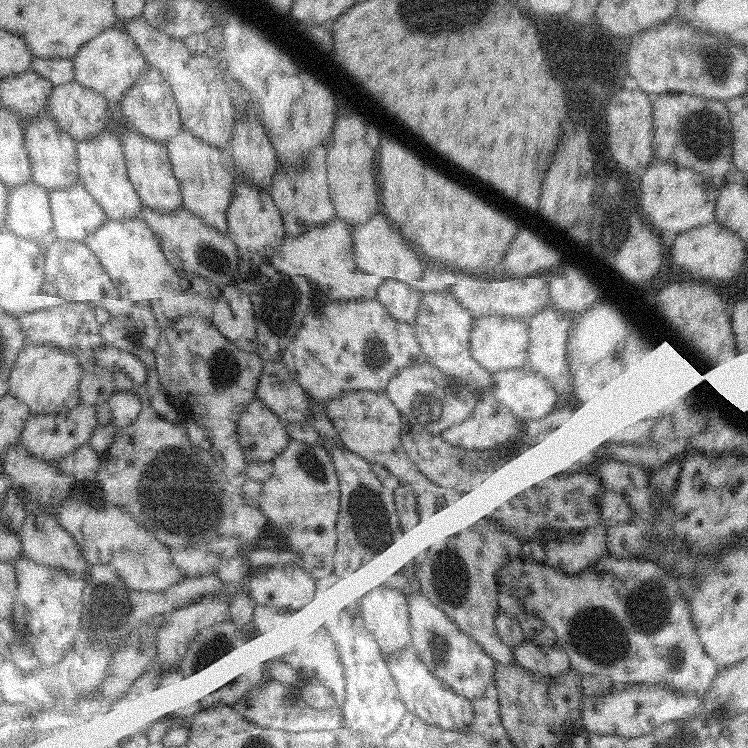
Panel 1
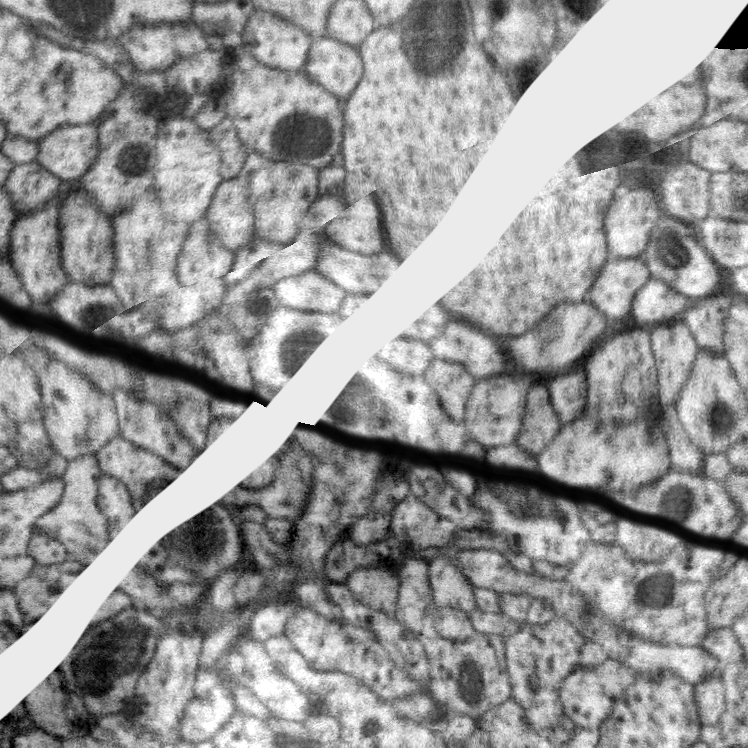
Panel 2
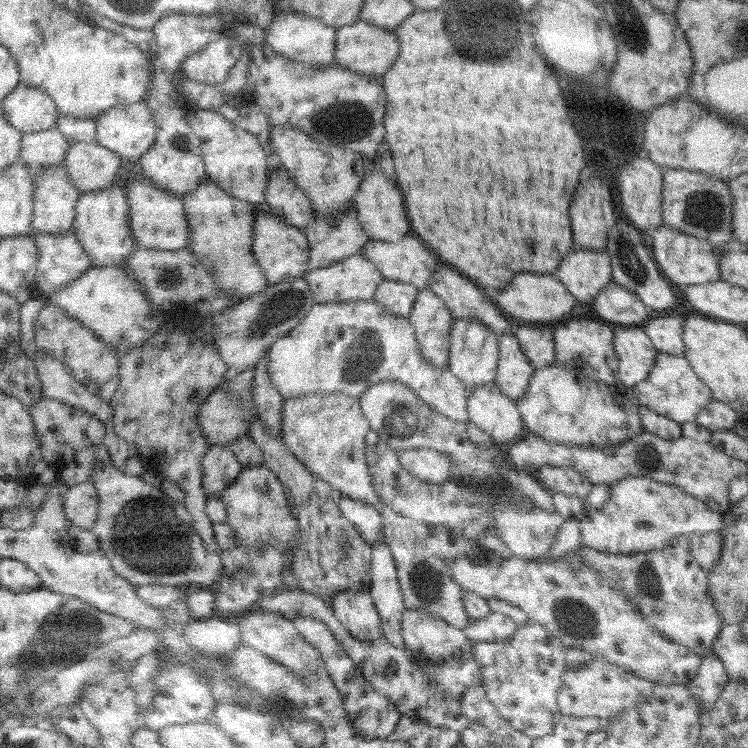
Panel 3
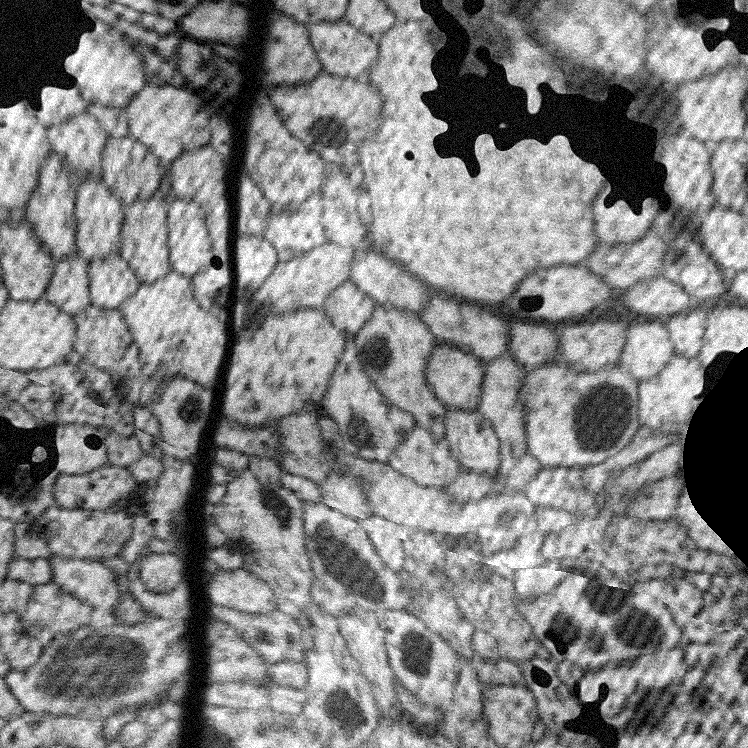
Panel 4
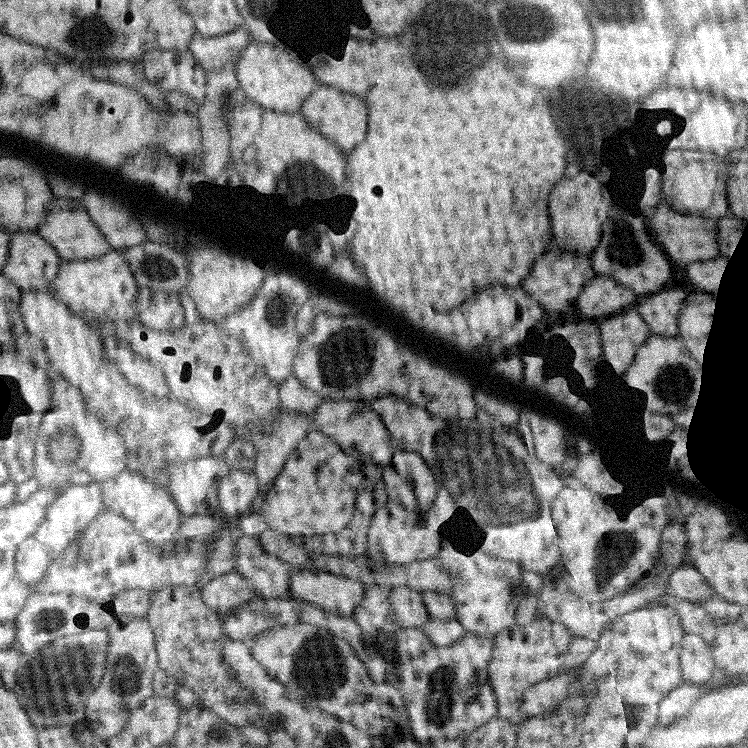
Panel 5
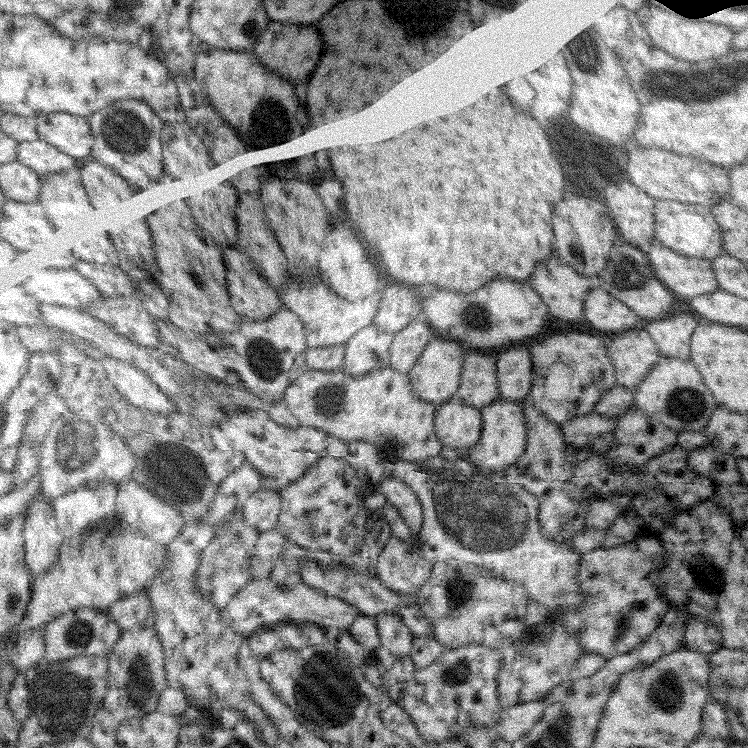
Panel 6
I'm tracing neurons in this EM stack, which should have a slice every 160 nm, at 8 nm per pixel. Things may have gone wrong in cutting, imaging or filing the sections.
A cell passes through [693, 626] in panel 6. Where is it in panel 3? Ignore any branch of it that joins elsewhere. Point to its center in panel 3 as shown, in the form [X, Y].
[740, 660]

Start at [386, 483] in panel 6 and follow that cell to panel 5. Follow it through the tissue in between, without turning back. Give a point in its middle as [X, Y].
[409, 465]

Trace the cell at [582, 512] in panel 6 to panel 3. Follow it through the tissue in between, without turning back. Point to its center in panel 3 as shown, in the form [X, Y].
[555, 479]

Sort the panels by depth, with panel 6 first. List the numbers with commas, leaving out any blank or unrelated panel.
6, 5, 2, 3, 1, 4

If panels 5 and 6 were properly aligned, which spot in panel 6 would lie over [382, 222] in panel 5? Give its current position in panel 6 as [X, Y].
[381, 169]

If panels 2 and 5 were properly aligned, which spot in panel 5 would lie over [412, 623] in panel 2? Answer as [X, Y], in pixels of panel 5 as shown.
[381, 636]

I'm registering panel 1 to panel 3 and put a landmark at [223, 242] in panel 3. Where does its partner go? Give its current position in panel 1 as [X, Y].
[196, 206]

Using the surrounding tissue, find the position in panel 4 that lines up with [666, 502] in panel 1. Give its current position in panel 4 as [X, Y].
[574, 506]

